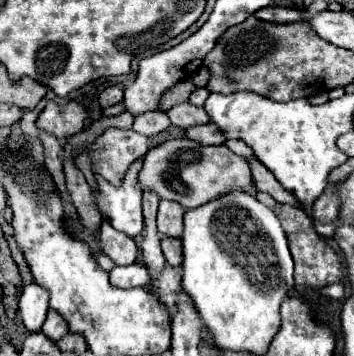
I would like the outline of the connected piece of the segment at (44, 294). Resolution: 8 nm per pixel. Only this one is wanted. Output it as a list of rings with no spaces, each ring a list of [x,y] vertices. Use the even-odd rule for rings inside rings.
[[[30,283],[24,287],[20,295],[20,315],[28,331],[32,333],[40,331],[48,313],[48,299],[50,299],[48,291],[38,283]]]

